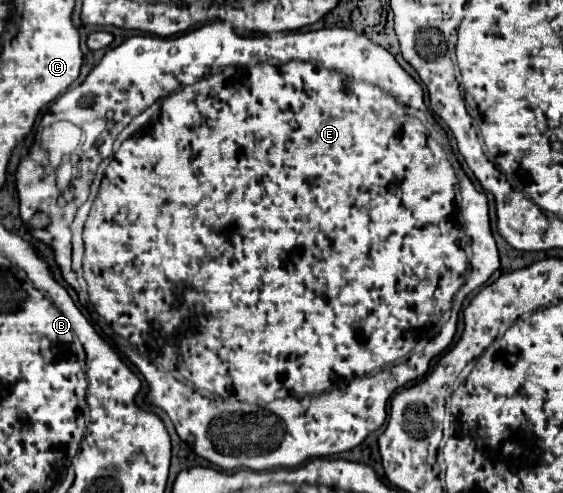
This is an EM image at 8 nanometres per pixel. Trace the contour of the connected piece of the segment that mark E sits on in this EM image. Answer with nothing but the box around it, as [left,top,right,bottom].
[16,20,500,471]

